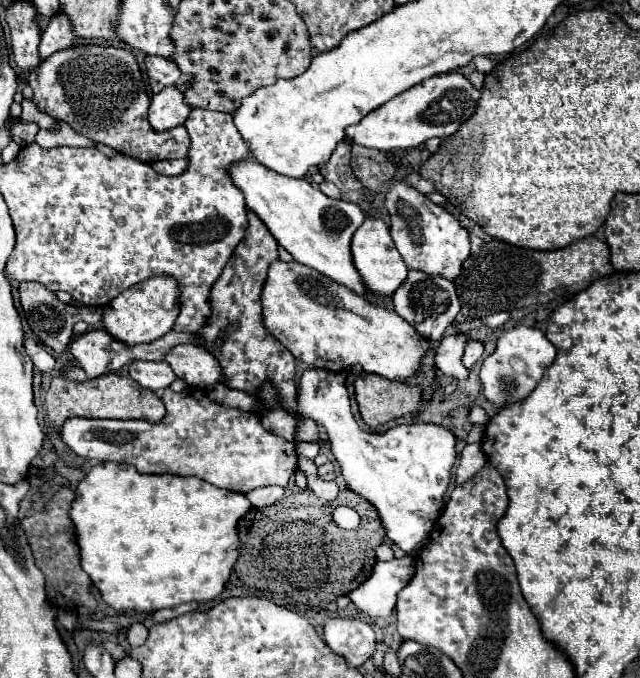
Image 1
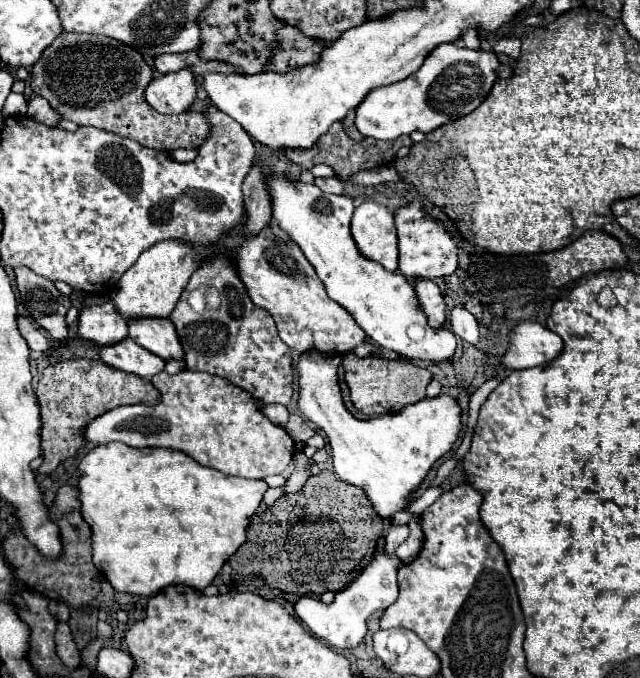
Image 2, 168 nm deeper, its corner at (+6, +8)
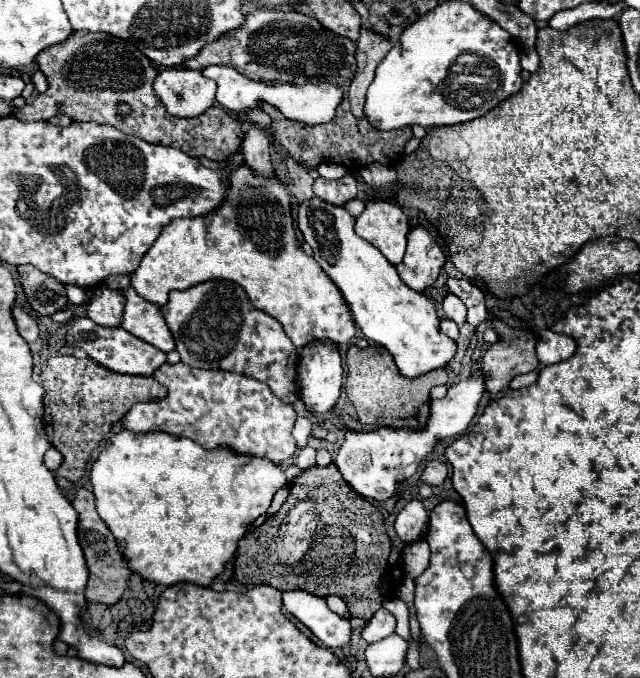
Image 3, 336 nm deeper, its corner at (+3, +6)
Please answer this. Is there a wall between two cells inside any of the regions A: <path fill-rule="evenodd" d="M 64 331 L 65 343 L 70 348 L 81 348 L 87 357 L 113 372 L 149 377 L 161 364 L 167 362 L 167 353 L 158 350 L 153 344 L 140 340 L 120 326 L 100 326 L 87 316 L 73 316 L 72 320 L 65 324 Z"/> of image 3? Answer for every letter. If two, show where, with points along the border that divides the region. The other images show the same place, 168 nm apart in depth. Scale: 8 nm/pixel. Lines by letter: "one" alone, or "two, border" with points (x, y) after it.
A: one

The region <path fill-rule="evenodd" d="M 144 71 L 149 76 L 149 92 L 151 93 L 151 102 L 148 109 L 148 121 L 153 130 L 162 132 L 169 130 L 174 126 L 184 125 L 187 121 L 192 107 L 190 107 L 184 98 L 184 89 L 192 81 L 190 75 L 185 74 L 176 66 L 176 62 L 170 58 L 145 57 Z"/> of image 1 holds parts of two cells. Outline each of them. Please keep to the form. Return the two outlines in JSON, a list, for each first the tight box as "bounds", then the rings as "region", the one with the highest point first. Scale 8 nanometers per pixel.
[{"bounds":[144,57,192,95],"region":[[[145,57],[144,64],[144,71],[149,76],[148,87],[151,95],[158,94],[167,86],[177,86],[184,90],[192,81],[192,77],[182,72],[170,58]]]},{"bounds":[149,86,192,132],"region":[[[167,86],[158,94],[151,95],[149,125],[159,132],[169,130],[184,125],[191,111],[192,107],[184,98],[184,91],[177,86]]]}]

